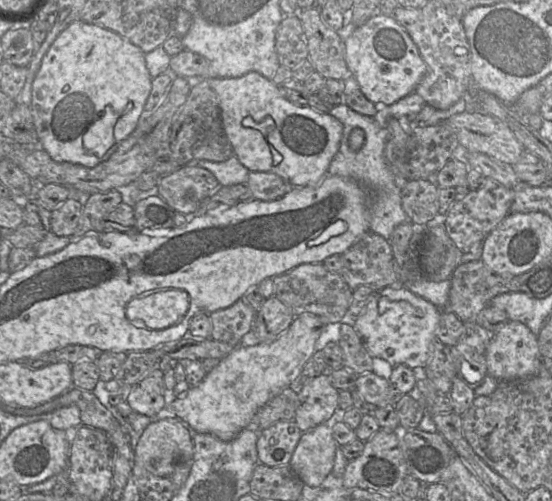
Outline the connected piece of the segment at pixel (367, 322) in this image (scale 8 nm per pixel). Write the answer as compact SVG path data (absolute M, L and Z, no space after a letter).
M384 287L372 292L354 328L370 356L387 360L392 368L406 365L410 369L426 367L436 339L442 310L411 292L407 287Z

